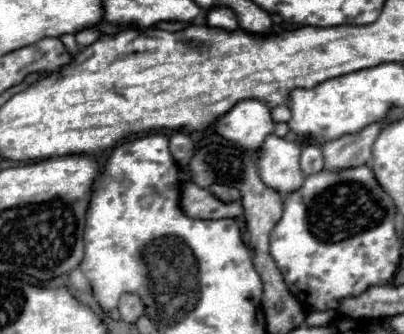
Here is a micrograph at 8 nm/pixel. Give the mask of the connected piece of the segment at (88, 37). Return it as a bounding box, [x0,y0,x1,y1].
[74,29,98,47]

